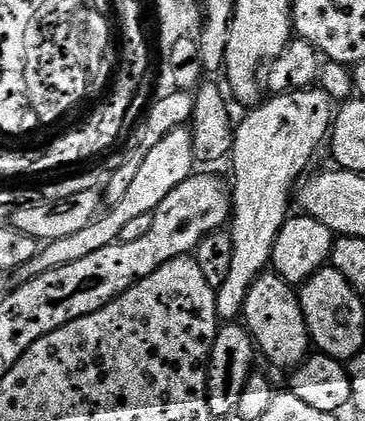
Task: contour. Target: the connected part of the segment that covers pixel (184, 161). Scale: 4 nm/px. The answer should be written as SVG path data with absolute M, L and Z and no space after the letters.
M190 127L174 128L169 134L165 134L165 138L161 138L161 142L157 142L157 146L153 146L153 150L149 150L149 154L145 154L145 162L141 162L141 167L137 169L137 175L133 178L129 191L121 197L121 202L110 205L92 224L85 226L85 230L77 230L77 234L68 234L65 238L57 238L40 247L33 259L17 269L18 283L24 284L49 270L69 266L69 262L77 262L80 258L89 258L89 254L116 243L121 230L130 220L141 218L141 214L153 214L159 209L161 202L165 202L165 198L169 198L169 194L173 194L173 190L181 186L181 182L192 176L196 171L195 167L197 161Z

